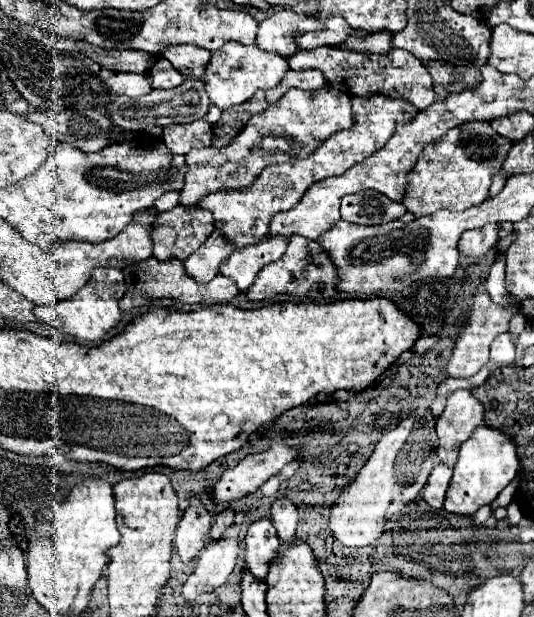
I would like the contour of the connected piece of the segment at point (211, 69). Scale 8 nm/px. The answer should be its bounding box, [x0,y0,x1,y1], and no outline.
[196,42,288,110]

